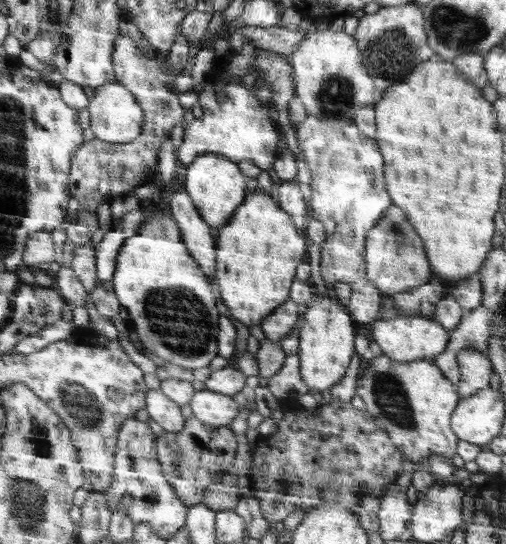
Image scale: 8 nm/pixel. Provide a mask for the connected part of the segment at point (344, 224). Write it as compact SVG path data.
M314 115L297 123L298 148L312 173L309 216L319 220L329 236L321 246L321 276L331 287L335 281L350 284L352 297L350 312L361 328L368 328L380 318L382 294L366 277L365 238L376 226L384 211L392 205L392 199L384 183L384 163L374 139L364 137L356 125L337 127L322 123Z

